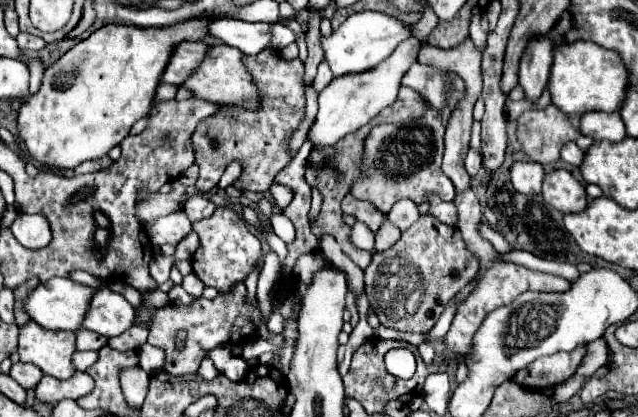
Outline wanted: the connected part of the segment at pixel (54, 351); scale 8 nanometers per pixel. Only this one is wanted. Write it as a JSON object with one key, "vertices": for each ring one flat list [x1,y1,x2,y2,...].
{"vertices":[[30,319,26,325,20,325,18,341,20,361,34,363,46,375,68,379,76,371,70,363,70,357,76,351,74,331,50,331]]}

